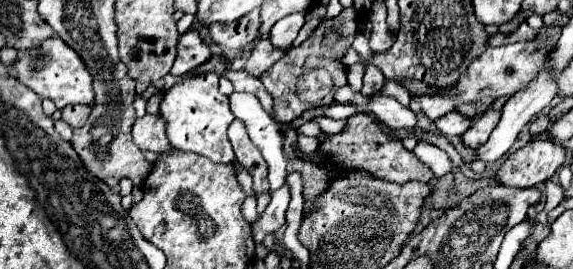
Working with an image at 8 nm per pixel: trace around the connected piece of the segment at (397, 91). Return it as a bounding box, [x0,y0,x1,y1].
[377,79,411,107]

